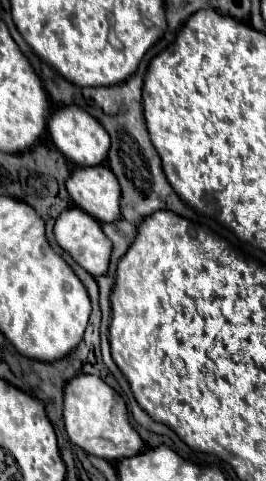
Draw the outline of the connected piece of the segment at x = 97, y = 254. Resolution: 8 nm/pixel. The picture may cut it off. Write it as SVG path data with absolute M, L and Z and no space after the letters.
M79 207L65 209L55 221L55 239L63 251L67 251L85 271L93 277L105 275L111 241L105 237L101 223Z

